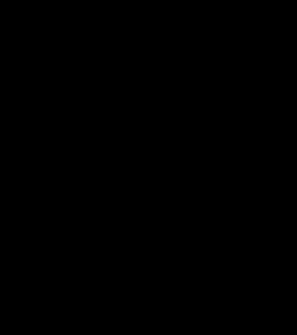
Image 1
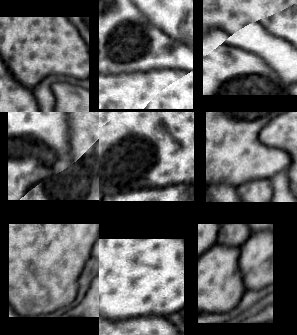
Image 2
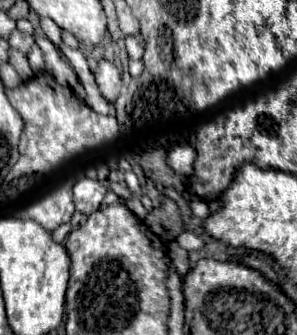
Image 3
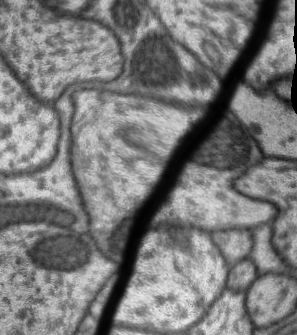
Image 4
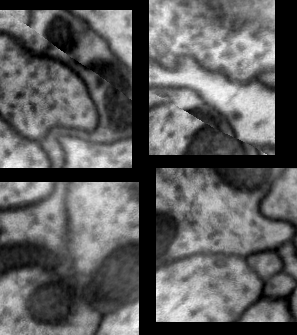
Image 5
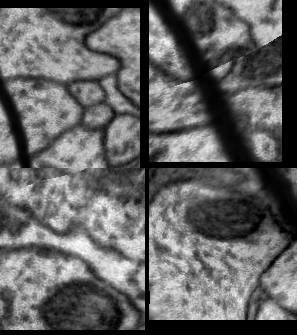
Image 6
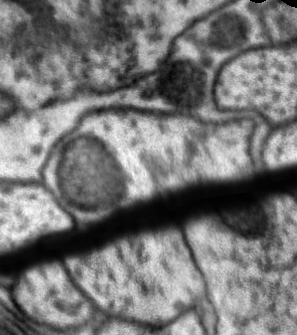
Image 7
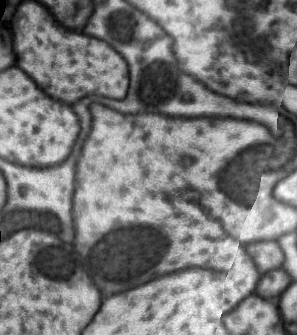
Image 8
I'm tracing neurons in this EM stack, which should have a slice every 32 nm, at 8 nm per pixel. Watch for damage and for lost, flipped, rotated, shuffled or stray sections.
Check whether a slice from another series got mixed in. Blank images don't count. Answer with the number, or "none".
3

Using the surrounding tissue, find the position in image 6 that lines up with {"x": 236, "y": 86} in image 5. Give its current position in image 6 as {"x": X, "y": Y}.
{"x": 134, "y": 261}

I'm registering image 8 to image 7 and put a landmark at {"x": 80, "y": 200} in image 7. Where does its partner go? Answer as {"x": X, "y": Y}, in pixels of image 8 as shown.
{"x": 273, "y": 164}

